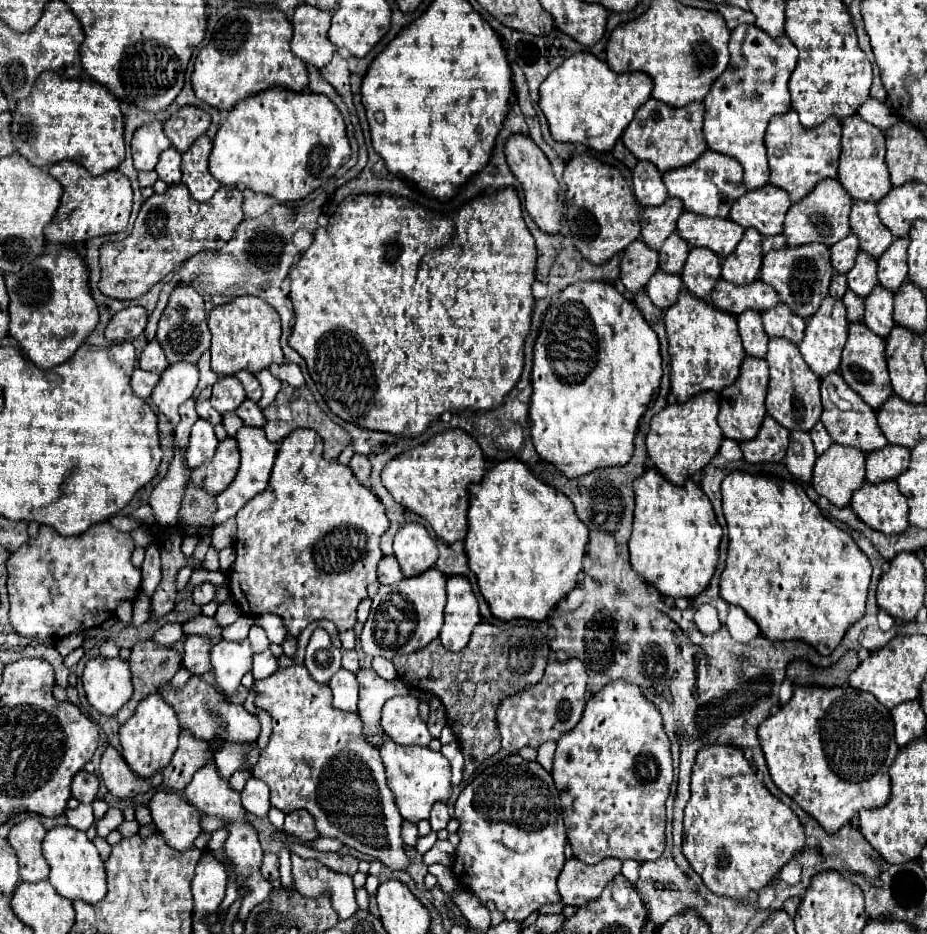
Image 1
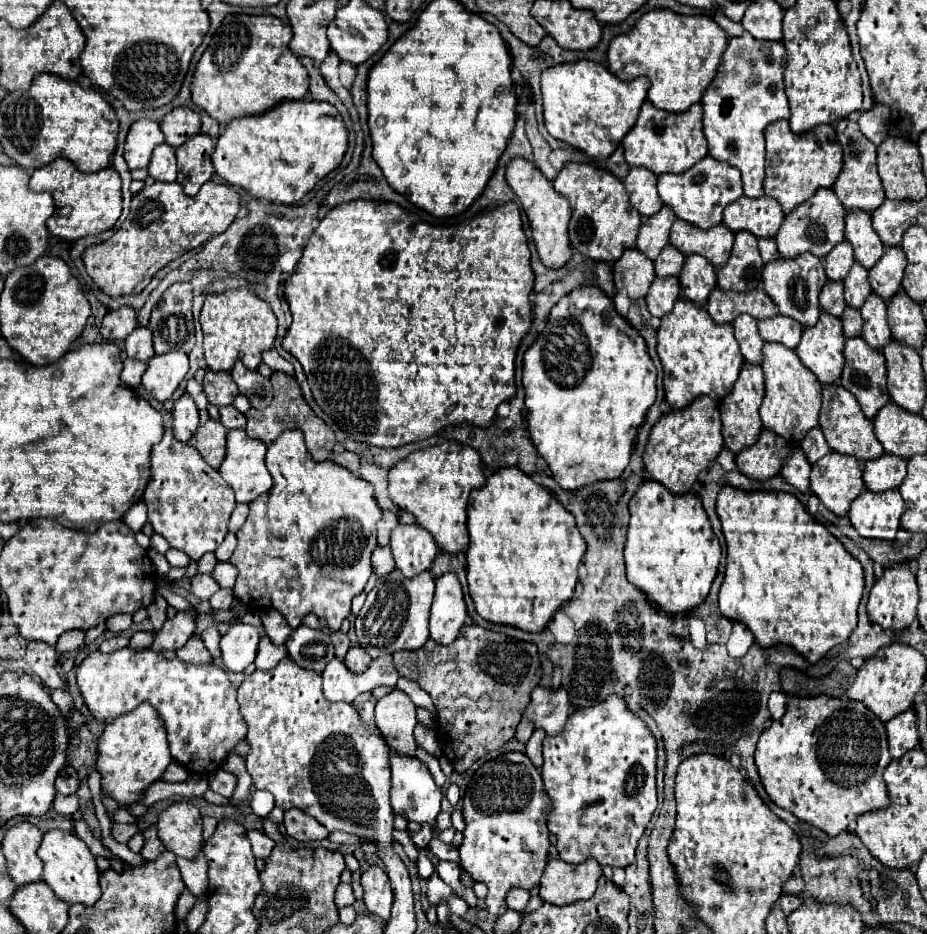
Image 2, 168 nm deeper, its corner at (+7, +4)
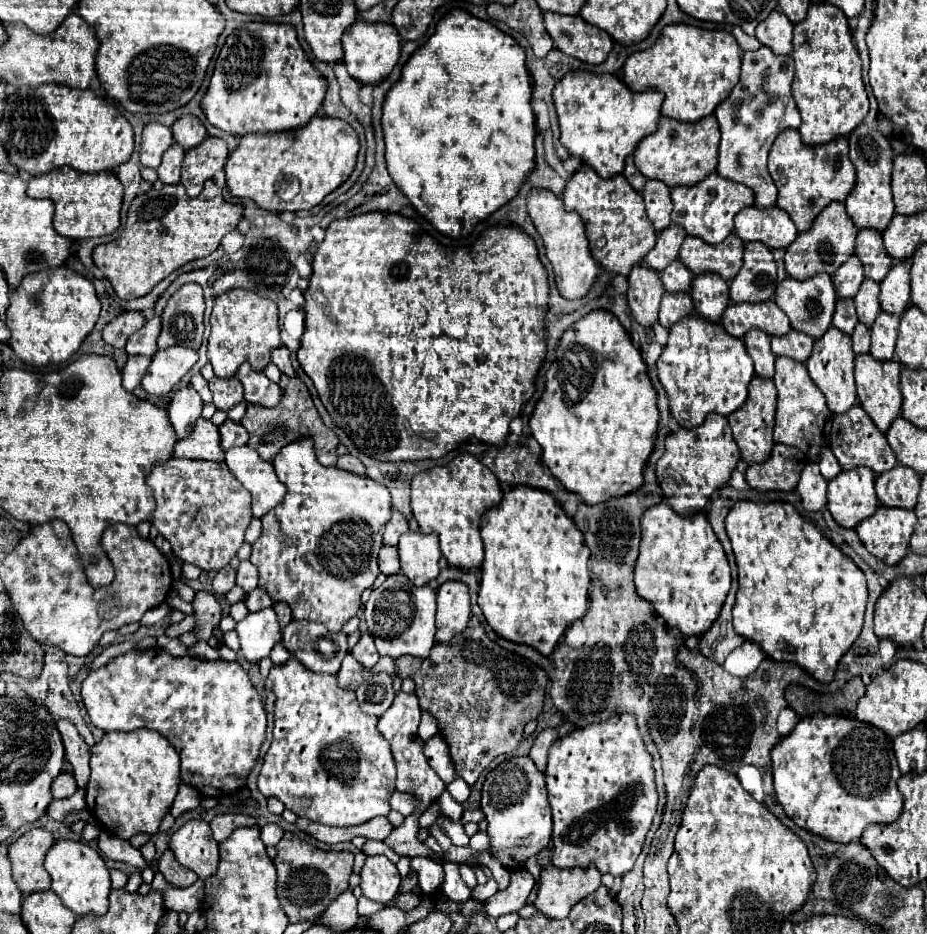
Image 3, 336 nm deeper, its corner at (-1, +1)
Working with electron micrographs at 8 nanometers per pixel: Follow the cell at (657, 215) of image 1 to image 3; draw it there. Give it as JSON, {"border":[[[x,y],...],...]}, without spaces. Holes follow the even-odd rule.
{"border":[[[669,225],[665,231],[657,235],[657,243],[651,249],[651,253],[645,257],[645,265],[661,273],[667,265],[671,265],[677,259],[677,253],[685,237],[687,237],[685,229],[681,229],[679,225]]]}

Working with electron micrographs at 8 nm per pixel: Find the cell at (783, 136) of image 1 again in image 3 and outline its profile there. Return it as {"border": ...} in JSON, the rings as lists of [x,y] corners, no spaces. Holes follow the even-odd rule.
{"border":[[[791,129],[783,131],[773,143],[769,153],[769,173],[779,189],[777,207],[789,213],[799,233],[807,231],[831,201],[845,201],[857,183],[857,171],[849,159],[845,137],[809,147],[803,145],[799,133]]]}

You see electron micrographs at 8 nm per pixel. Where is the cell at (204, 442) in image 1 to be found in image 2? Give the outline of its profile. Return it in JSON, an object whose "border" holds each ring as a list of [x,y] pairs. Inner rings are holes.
{"border":[[[185,394],[175,400],[173,406],[173,432],[175,438],[181,442],[189,442],[189,438],[197,432],[199,426],[199,410],[195,402]]]}

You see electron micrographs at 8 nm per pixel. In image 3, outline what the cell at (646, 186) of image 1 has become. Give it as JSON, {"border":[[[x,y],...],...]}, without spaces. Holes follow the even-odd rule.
{"border":[[[649,179],[643,189],[643,199],[647,207],[647,217],[651,219],[653,227],[657,231],[667,229],[671,225],[671,211],[673,211],[671,189],[661,181]]]}

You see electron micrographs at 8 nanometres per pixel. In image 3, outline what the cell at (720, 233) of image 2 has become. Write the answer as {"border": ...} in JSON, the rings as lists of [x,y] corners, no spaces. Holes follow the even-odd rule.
{"border":[[[735,235],[727,237],[727,241],[719,247],[707,245],[699,237],[685,237],[679,261],[697,277],[701,273],[717,273],[725,281],[733,279],[743,261],[743,241]]]}

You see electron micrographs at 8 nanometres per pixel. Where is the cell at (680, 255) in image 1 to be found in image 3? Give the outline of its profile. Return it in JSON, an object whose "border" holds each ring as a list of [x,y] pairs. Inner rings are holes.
{"border":[[[673,261],[661,273],[661,281],[667,293],[687,293],[691,289],[693,275],[689,273],[689,269],[685,269],[685,265],[681,265],[681,261]]]}

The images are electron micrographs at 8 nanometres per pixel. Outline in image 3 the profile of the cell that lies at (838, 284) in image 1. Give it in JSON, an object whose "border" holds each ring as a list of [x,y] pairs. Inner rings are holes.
{"border":[[[839,299],[837,307],[835,307],[835,315],[833,315],[833,327],[837,327],[839,331],[851,335],[857,323],[859,321],[857,321],[853,299]]]}

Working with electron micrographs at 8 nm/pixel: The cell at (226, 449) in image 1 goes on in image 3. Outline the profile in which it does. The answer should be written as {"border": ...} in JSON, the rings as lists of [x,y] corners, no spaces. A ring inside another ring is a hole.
{"border":[[[199,417],[193,425],[193,431],[175,443],[175,457],[185,457],[185,459],[211,459],[211,461],[221,461],[223,459],[223,449],[219,445],[219,429]]]}

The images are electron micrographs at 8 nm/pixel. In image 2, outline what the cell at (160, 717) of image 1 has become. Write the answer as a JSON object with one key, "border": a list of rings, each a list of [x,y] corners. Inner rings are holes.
{"border":[[[149,702],[137,706],[129,714],[107,722],[103,736],[97,742],[97,762],[95,768],[103,776],[103,790],[111,794],[119,806],[129,806],[139,800],[141,792],[161,778],[169,762],[173,760],[169,754],[169,744],[165,738],[165,726],[161,726],[161,718]]]}

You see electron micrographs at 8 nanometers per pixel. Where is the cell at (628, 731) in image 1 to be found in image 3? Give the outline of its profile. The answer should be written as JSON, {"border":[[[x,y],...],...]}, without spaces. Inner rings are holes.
{"border":[[[629,713],[613,715],[603,723],[593,723],[585,729],[575,729],[569,735],[557,739],[549,749],[547,763],[547,791],[553,811],[553,853],[551,863],[555,867],[591,867],[595,865],[601,873],[621,877],[633,869],[645,835],[657,811],[657,789],[653,779],[651,755],[639,735],[637,721]]]}

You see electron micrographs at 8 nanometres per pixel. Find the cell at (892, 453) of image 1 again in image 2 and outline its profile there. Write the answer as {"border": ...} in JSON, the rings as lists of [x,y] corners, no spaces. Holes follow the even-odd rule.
{"border":[[[887,452],[875,460],[865,462],[863,466],[863,480],[871,492],[883,492],[883,490],[897,488],[901,480],[905,478],[905,474],[907,474],[905,458],[893,456]]]}

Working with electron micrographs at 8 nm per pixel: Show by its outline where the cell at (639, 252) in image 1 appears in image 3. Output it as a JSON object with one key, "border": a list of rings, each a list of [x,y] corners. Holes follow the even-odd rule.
{"border":[[[637,265],[629,273],[629,289],[627,289],[627,301],[633,317],[643,327],[653,327],[657,323],[659,303],[665,293],[665,287],[657,275],[657,271]]]}

